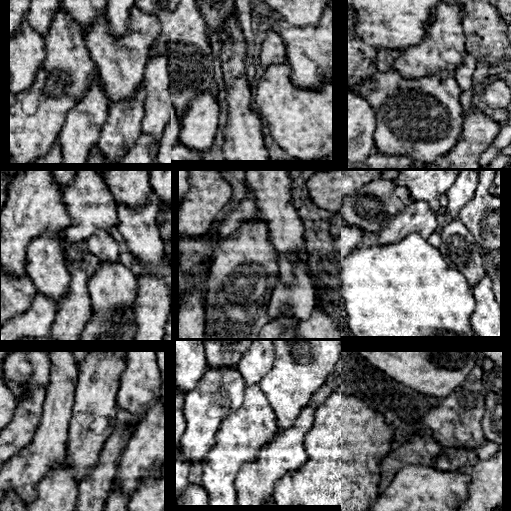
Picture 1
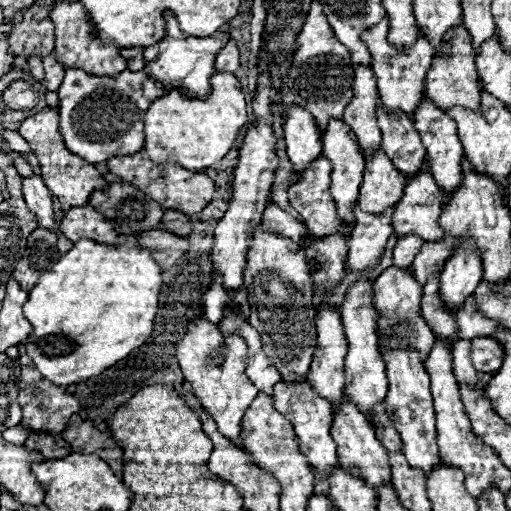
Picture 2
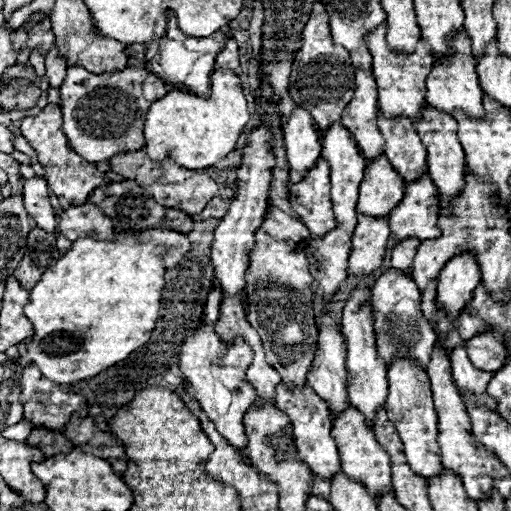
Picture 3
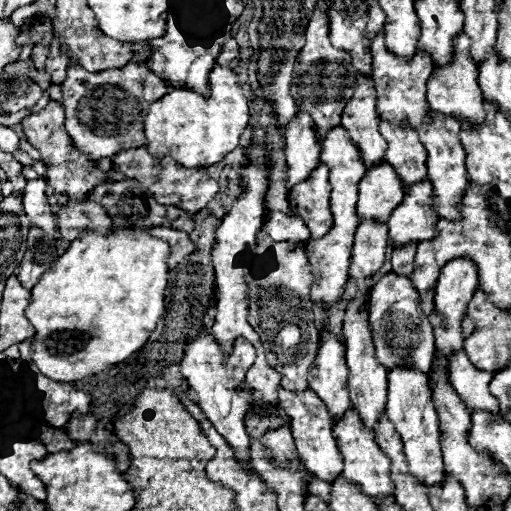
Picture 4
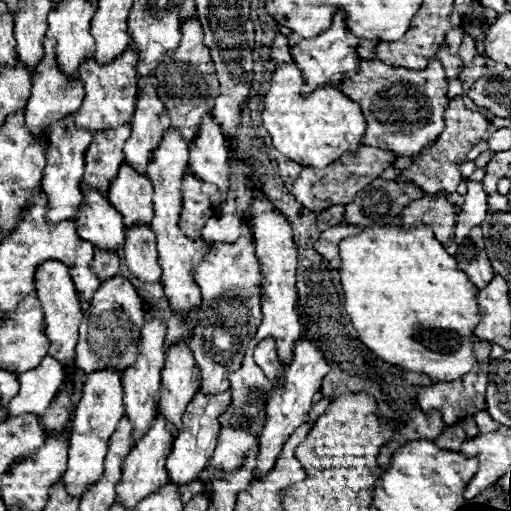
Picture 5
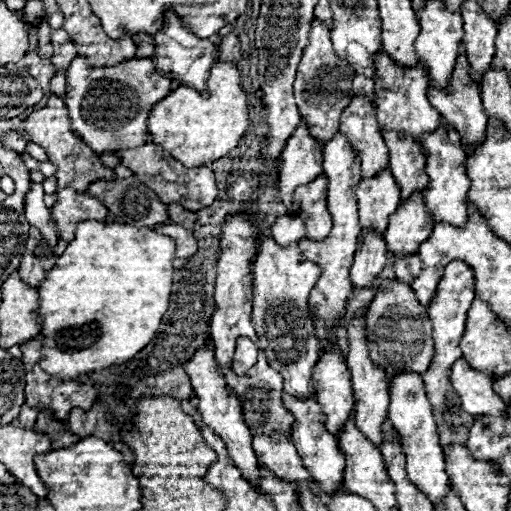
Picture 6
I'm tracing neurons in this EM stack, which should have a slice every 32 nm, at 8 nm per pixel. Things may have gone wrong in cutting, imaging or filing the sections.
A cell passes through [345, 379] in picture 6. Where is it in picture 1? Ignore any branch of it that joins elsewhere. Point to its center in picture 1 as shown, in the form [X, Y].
[190, 365]

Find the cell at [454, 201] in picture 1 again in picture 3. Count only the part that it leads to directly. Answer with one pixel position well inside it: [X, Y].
[34, 192]

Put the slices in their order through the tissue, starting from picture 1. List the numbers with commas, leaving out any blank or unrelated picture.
1, 2, 3, 4, 5, 6

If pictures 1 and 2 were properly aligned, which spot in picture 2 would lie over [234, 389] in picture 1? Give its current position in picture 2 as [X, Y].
[281, 395]

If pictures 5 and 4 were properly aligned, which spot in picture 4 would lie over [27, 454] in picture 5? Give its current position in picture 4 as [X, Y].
[483, 454]

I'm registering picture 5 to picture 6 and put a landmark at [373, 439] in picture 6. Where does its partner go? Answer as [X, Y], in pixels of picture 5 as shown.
[137, 439]

